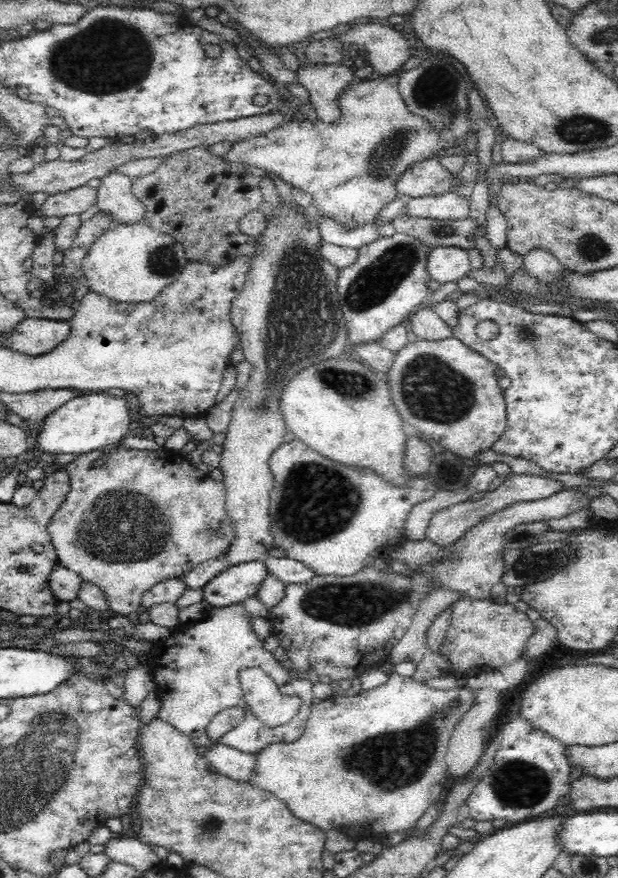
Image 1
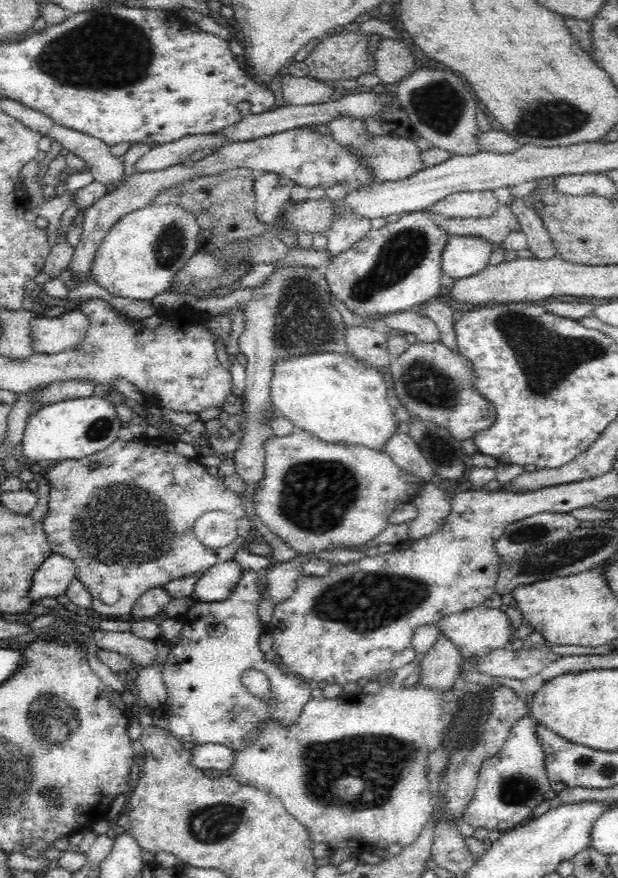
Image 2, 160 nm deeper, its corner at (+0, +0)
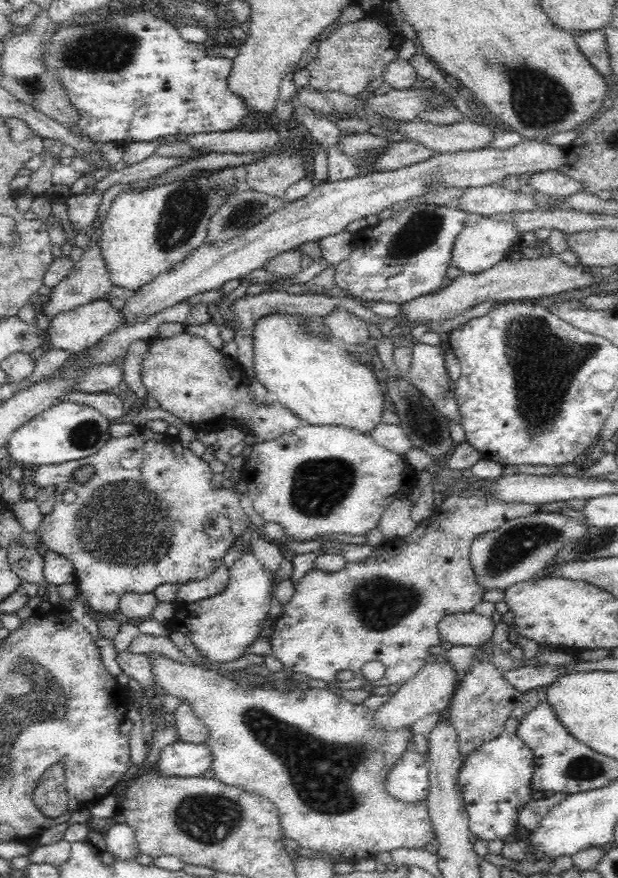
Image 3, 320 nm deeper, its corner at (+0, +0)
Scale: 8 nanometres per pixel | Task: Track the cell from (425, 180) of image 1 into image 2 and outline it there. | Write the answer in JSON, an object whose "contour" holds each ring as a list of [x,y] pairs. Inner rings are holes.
{"contour":[[[352,116],[336,118],[336,120],[328,122],[327,127],[338,145],[350,149],[352,153],[356,153],[356,157],[368,167],[374,183],[400,181],[422,171],[422,168],[424,168],[422,159],[420,159],[420,149],[410,139],[386,136],[385,134],[373,136],[373,134],[367,132],[362,120]]]}

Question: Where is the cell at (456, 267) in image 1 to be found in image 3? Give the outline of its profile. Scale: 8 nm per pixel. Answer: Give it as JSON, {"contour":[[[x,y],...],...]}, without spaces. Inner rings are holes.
{"contour":[[[496,215],[481,216],[471,225],[464,227],[456,237],[452,251],[452,262],[456,268],[460,268],[464,273],[476,274],[488,270],[491,266],[502,261],[506,252],[518,244],[524,232],[519,232],[514,226],[511,215],[507,220],[501,220]]]}

